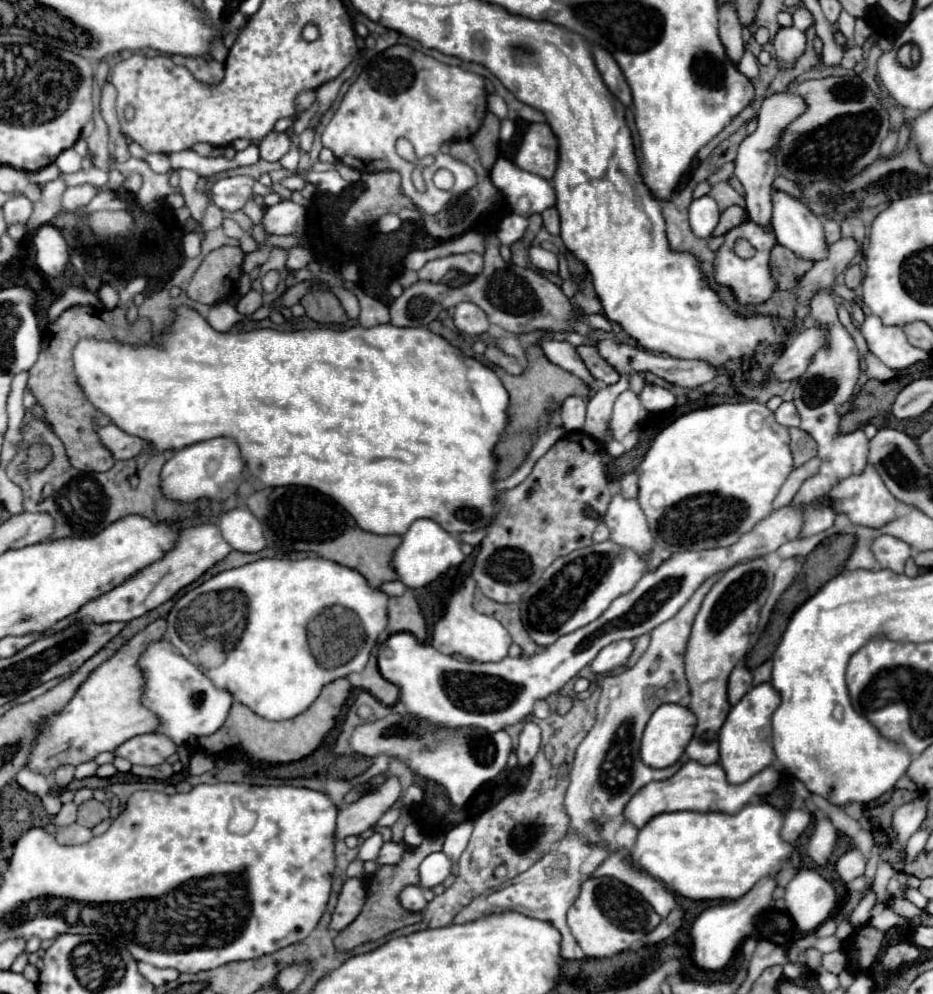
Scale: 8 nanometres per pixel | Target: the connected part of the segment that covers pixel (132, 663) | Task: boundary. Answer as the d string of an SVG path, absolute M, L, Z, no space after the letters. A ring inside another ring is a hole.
M155 620L143 632L133 636L111 660L89 674L89 678L79 686L77 694L63 708L63 712L45 722L45 728L39 734L27 762L29 770L49 776L63 764L79 766L93 760L99 752L115 752L117 746L133 736L157 730L161 720L157 720L157 716L153 716L153 712L141 704L141 688L145 688L145 676L141 676L137 660L151 642L163 640L165 628L167 620Z

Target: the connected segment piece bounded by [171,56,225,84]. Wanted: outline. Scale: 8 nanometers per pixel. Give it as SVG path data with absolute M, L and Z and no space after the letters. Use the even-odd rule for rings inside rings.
M171 56L175 64L185 66L199 82L205 84L217 84L223 78L223 64L217 60L205 60L205 58L185 58L185 56Z

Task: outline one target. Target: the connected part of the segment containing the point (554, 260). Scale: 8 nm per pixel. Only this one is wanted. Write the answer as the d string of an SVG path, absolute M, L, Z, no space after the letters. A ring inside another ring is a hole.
M533 246L529 250L529 256L531 256L531 262L533 266L541 271L549 271L557 274L559 272L559 260L557 254L553 254L551 250L545 250L545 248L537 248Z

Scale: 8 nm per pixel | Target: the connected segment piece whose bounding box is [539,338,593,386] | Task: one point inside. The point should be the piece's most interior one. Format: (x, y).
(563, 354)

